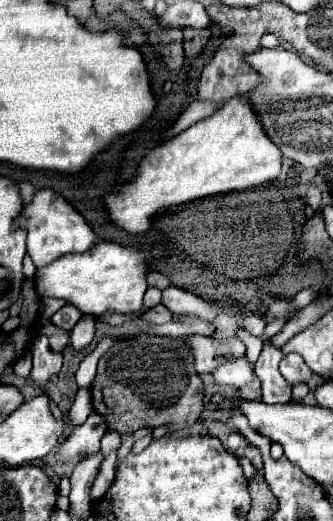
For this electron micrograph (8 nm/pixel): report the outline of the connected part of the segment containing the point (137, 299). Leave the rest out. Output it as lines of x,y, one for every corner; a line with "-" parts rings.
97,242
89,252
83,254
65,254
61,260
53,260
51,264
39,268
35,272
35,290
41,298
63,298
75,308
81,310
81,314
87,316
103,316
103,314
139,314
143,310
143,294
147,290
145,274
147,274
147,258
159,256
159,250
135,250
135,248
123,248
115,242

